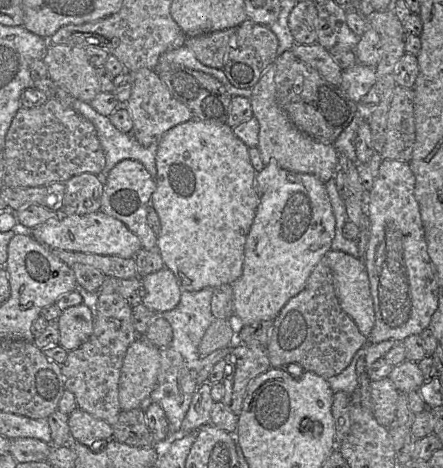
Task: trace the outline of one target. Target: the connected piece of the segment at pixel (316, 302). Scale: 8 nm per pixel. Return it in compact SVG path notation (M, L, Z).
M322 259L309 275L305 288L292 297L273 320L266 352L271 368L287 370L287 365L298 364L303 371L313 372L325 380L340 374L351 363L356 352L366 343L354 321L342 310L336 296L333 273Z

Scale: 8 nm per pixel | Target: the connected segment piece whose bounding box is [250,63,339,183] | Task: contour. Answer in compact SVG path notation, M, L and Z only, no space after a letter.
M272 63L252 88L250 97L253 116L259 123L257 148L263 164L266 166L270 161L275 161L284 170L312 174L323 183L334 179L338 171L339 153L334 145L324 144L311 138L291 122L276 100L275 72L276 67Z

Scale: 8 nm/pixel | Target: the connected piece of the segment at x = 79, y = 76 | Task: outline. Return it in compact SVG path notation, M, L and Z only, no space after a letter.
M50 44L42 61L47 66L49 78L75 99L91 102L101 92L96 68L90 63L85 48L75 45Z

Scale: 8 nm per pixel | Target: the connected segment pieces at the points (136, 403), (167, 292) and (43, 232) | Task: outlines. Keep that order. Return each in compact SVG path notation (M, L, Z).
M144 337L136 339L127 349L119 382L122 411L146 408L151 393L158 385L161 349Z
M166 266L140 280L145 289L141 303L148 309L163 313L173 310L179 304L182 289L173 272Z
M101 210L85 215L61 216L57 221L39 224L31 229L31 236L48 248L103 256L134 258L142 249L140 239L123 222Z

